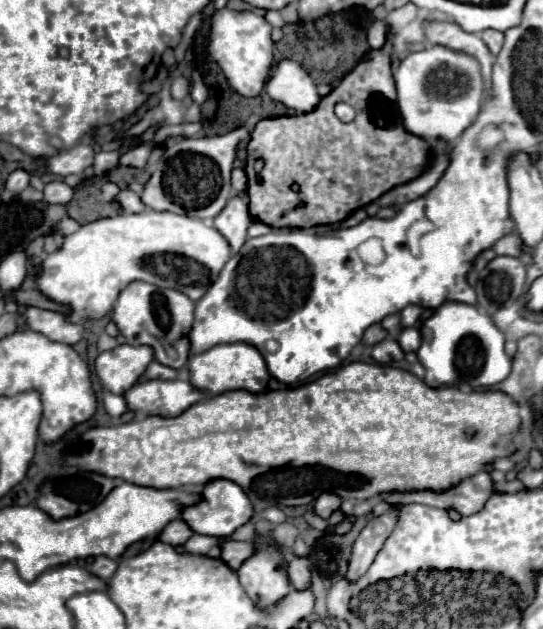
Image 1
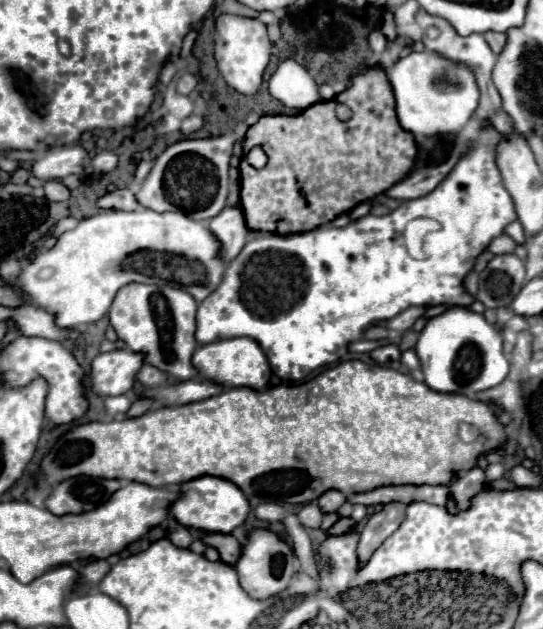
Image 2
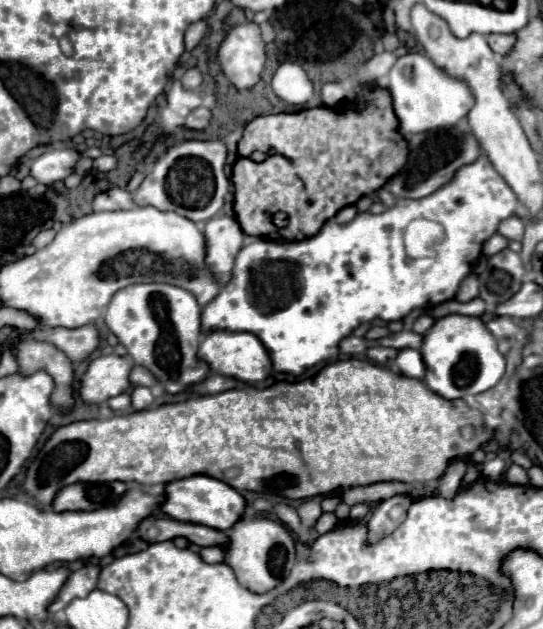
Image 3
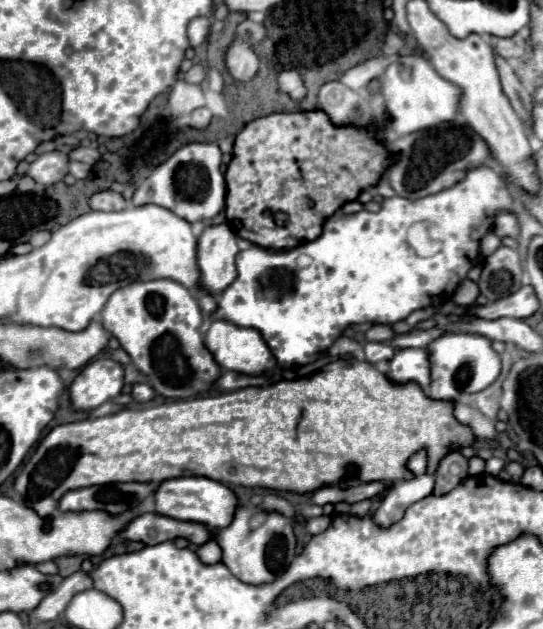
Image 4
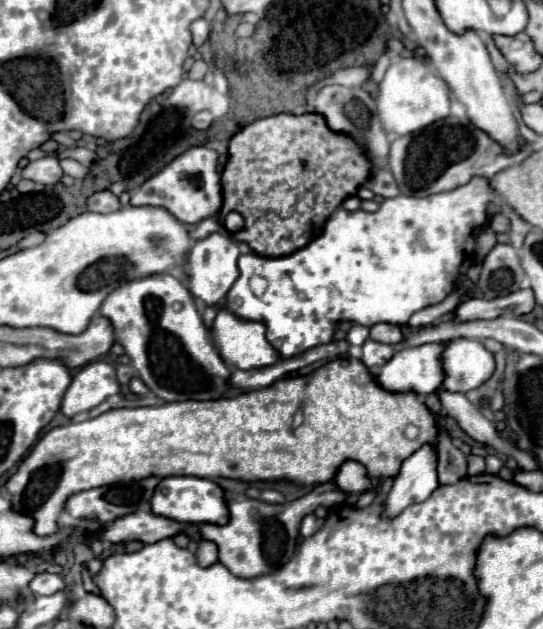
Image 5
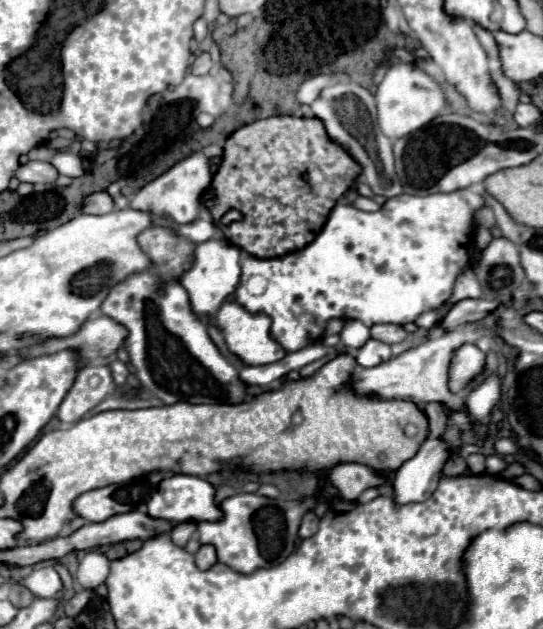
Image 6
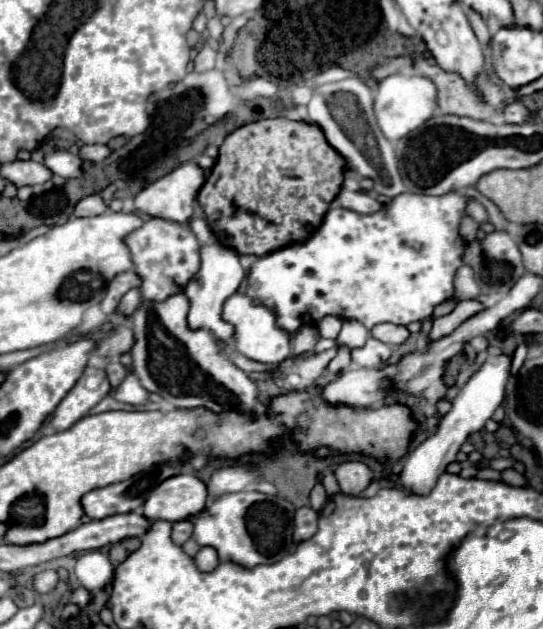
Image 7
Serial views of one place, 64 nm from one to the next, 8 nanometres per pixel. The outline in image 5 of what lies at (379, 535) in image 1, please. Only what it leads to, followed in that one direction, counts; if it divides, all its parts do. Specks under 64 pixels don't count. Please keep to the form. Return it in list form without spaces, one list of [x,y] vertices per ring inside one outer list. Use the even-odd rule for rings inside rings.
[[[424,444],[402,464],[402,472],[394,478],[394,486],[384,500],[384,518],[396,518],[404,508],[416,502],[424,502],[440,484],[436,474],[436,452],[430,444]]]

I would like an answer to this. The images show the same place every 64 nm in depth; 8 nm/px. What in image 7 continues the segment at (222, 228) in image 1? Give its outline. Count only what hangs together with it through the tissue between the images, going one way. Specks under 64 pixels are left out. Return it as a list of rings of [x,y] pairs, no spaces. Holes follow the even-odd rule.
[[[208,244],[200,248],[200,270],[192,276],[192,280],[184,286],[184,292],[190,300],[188,322],[190,328],[208,328],[216,340],[232,340],[234,328],[222,320],[222,304],[228,296],[232,296],[244,280],[244,268],[238,262],[238,252],[234,248],[222,244]]]

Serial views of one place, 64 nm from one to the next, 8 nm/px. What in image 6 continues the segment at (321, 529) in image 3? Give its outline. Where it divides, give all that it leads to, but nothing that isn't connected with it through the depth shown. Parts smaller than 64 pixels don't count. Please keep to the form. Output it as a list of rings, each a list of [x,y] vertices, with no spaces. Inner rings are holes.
[[[306,512],[304,518],[302,518],[298,536],[300,536],[300,538],[310,538],[312,534],[316,534],[316,530],[318,530],[318,522],[320,522],[320,520],[318,520],[318,516],[316,516],[314,512]]]

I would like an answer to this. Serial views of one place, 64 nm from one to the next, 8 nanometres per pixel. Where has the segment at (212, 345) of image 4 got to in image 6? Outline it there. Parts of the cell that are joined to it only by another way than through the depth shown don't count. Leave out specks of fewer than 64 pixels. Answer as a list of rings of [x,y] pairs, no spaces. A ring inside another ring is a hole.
[[[228,300],[222,304],[222,308],[216,312],[216,326],[224,334],[224,342],[228,350],[240,358],[244,366],[262,366],[278,362],[286,356],[282,346],[270,338],[270,318],[266,314],[250,314],[238,302]]]

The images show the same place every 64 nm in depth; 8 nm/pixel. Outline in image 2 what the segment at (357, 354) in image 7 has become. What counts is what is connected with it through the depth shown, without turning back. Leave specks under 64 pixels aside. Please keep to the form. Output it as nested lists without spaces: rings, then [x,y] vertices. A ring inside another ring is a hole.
[[[386,344],[386,346],[380,346],[376,350],[370,352],[370,356],[378,362],[378,364],[392,364],[392,362],[398,362],[400,360],[400,348],[396,344]]]

